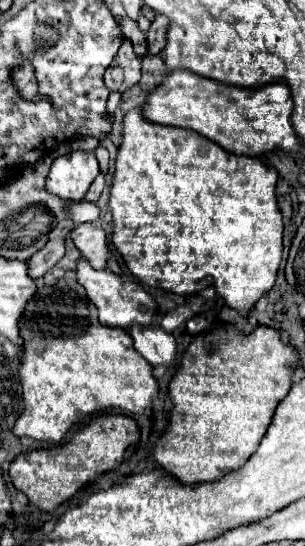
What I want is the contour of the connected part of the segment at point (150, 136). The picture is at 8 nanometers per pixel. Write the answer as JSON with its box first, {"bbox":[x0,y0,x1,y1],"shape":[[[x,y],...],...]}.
{"bbox":[109,108,283,316],"shape":[[[133,108],[123,118],[123,142],[119,146],[119,152],[117,152],[115,174],[113,174],[113,184],[111,184],[109,206],[111,206],[111,214],[113,214],[113,244],[121,252],[127,268],[137,278],[141,278],[141,282],[145,282],[153,288],[161,288],[161,290],[167,290],[167,292],[173,292],[173,294],[181,294],[181,296],[191,292],[199,292],[202,285],[209,283],[211,286],[215,286],[217,294],[225,300],[225,304],[229,308],[247,316],[253,310],[253,306],[257,304],[257,300],[273,288],[275,276],[277,276],[277,270],[279,270],[279,264],[281,264],[283,218],[281,218],[281,212],[277,208],[277,198],[275,198],[277,178],[279,178],[277,170],[271,164],[265,164],[261,158],[233,156],[233,154],[225,152],[221,146],[217,146],[215,142],[211,142],[209,138],[205,138],[205,136],[201,136],[193,130],[187,130],[187,128],[151,124],[141,116],[141,108]]]}

